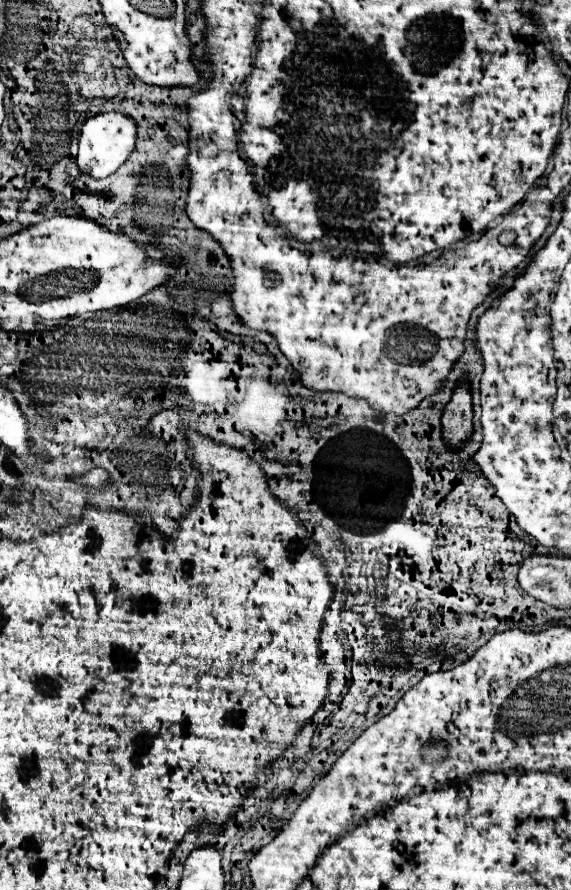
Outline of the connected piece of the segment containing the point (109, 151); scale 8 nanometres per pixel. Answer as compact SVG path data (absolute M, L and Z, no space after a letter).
M102 112L94 114L86 120L80 134L80 150L78 150L78 166L82 172L88 172L94 178L106 178L122 166L130 154L136 150L138 124L132 116L122 112Z

